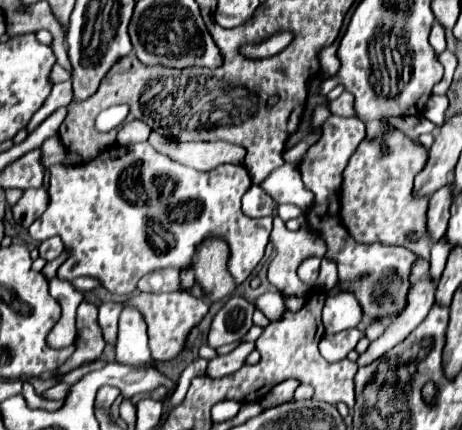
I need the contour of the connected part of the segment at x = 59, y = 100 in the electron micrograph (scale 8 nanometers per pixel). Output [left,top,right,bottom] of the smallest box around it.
[28,81,72,131]

